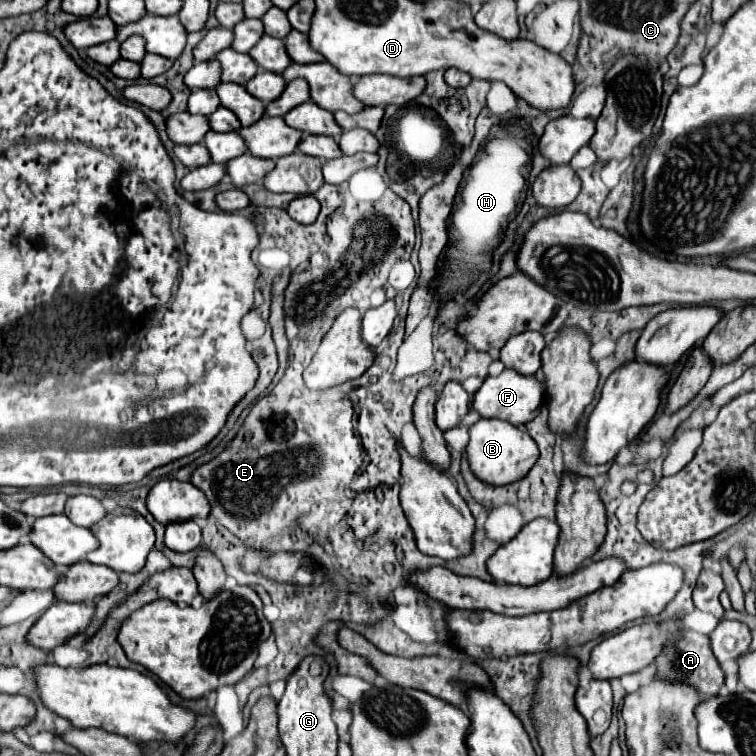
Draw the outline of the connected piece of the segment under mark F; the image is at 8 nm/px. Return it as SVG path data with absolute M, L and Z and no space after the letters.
M505 368L499 376L485 378L483 386L477 390L473 398L473 408L483 418L499 418L499 420L511 422L513 426L521 426L535 418L537 408L543 402L543 396L545 396L545 386L535 376L525 376L513 368Z

